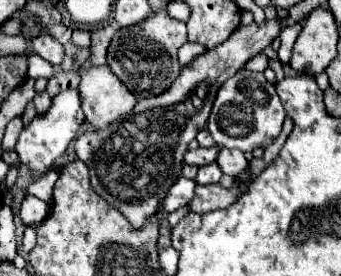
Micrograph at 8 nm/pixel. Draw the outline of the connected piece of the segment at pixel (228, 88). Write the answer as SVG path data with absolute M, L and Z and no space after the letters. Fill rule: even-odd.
M242 68L238 70L238 74L228 78L218 90L212 114L208 118L208 132L212 134L218 146L252 152L256 146L266 148L280 134L284 116L286 114L274 84L270 84L262 72L250 72ZM256 98L268 98L268 100L264 104L258 104Z

